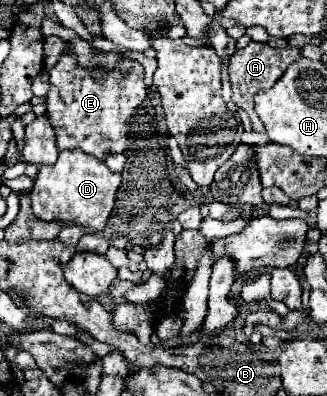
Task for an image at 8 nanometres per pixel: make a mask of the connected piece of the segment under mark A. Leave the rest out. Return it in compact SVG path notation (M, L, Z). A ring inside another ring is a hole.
M248 43L244 49L236 51L230 57L230 65L228 65L228 75L230 75L230 83L232 83L232 101L242 107L248 114L252 123L252 129L256 132L264 132L265 128L260 121L257 113L254 111L254 95L260 89L270 89L278 77L282 77L282 73L286 71L286 67L290 67L298 57L300 49L292 49L292 47L282 47L282 49L274 49L266 43Z

